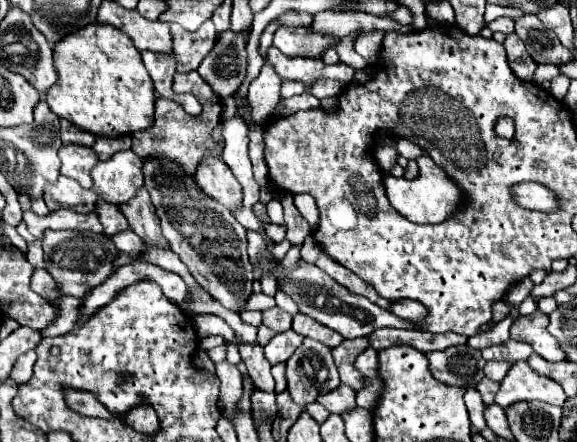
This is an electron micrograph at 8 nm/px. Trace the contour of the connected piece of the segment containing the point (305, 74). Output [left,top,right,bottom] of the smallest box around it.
[265,47,353,87]

